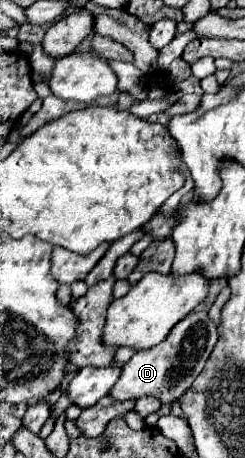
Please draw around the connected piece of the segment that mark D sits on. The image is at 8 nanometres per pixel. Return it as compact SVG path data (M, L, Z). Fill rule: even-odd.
M205 311L191 313L185 319L181 319L167 339L147 351L135 353L121 369L121 377L111 389L113 401L127 401L127 399L139 399L139 397L155 397L161 405L169 405L177 401L189 385L195 381L195 377L203 371L207 357L211 355L213 347L217 343L217 327L213 321L209 321L209 315Z

